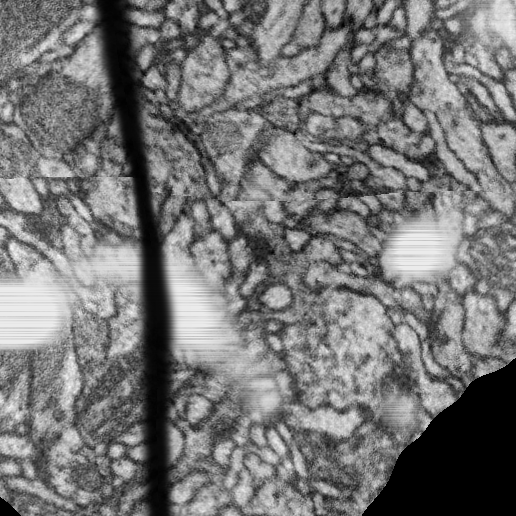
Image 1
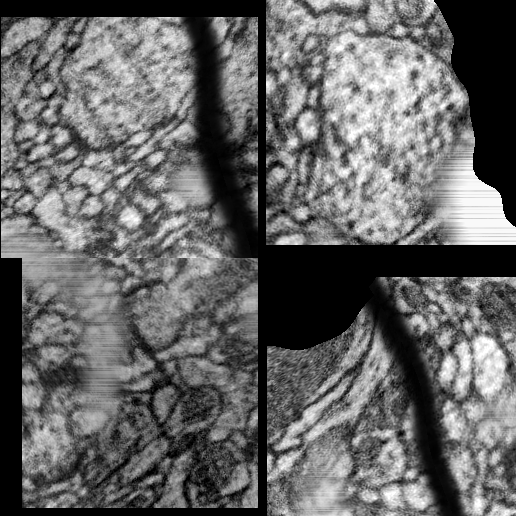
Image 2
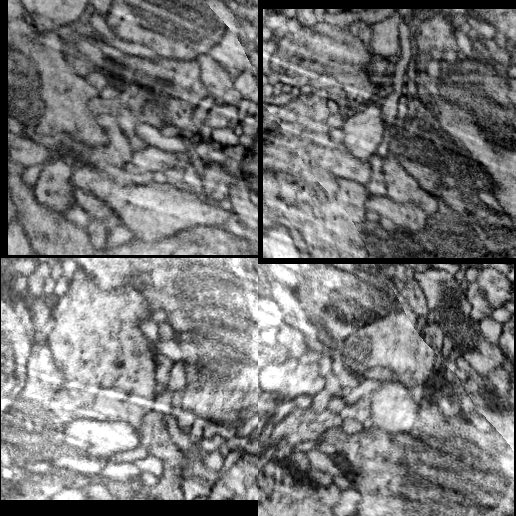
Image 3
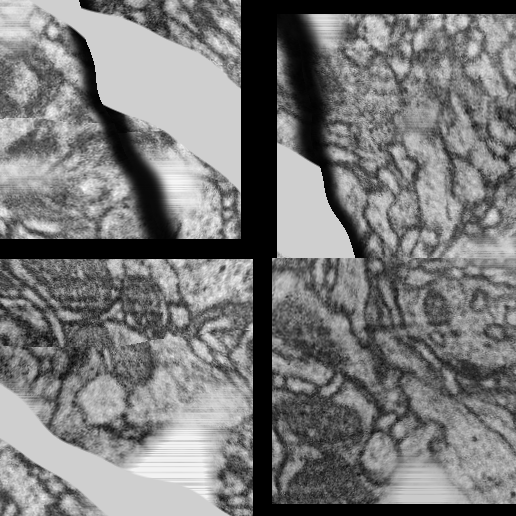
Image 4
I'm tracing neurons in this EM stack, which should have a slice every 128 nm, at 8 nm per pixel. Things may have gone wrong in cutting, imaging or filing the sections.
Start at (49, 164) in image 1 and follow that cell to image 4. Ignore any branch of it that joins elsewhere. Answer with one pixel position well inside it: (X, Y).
(379, 453)

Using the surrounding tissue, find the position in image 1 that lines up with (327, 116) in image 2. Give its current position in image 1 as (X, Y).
(300, 416)

